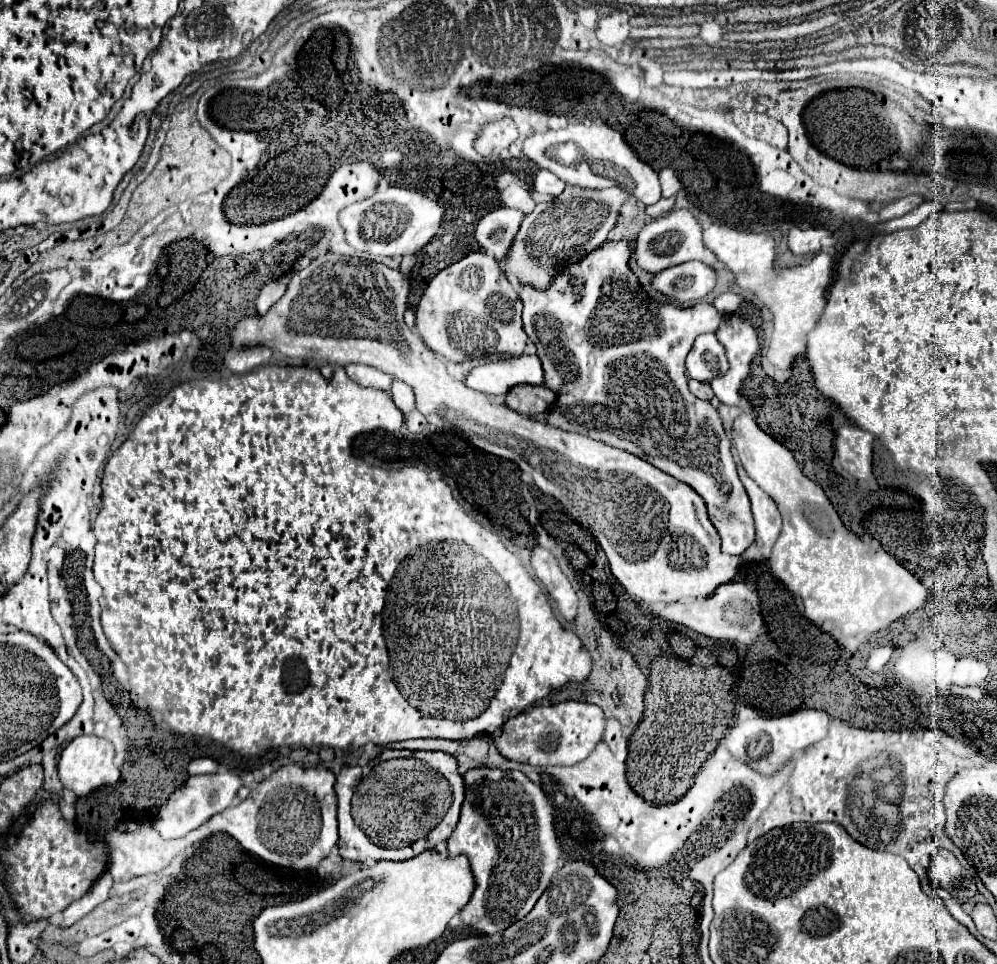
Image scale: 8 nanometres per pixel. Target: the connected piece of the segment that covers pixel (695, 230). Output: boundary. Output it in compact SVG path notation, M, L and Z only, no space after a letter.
M675 209L669 215L659 217L649 225L645 225L639 233L635 247L637 247L637 263L649 273L659 273L667 267L681 265L685 261L703 261L707 265L717 261L717 257L703 245L701 227L687 209Z

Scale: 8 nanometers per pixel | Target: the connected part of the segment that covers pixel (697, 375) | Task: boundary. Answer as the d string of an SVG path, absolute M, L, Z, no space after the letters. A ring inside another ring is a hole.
M705 333L695 339L695 345L687 355L685 367L691 379L705 381L705 383L727 373L729 363L725 357L725 349L717 341L715 333Z

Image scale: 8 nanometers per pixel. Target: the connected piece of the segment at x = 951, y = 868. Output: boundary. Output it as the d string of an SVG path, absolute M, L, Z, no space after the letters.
M939 849L931 857L929 877L931 877L933 885L949 891L953 897L957 897L961 901L969 901L969 899L973 899L977 895L975 879L957 861L957 857L947 849Z

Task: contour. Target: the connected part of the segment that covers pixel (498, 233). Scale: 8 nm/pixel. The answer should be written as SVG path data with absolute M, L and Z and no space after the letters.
M499 207L485 215L475 231L477 243L487 251L493 253L497 261L503 261L507 257L507 251L511 249L511 243L521 227L525 213L511 207Z

